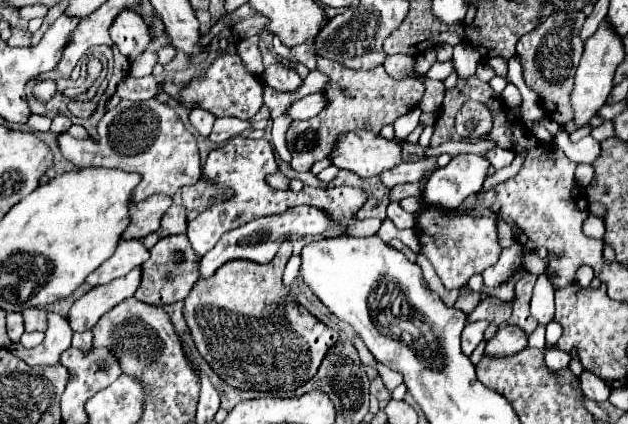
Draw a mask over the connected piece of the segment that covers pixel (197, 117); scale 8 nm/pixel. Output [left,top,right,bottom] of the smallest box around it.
[189,107,215,137]

